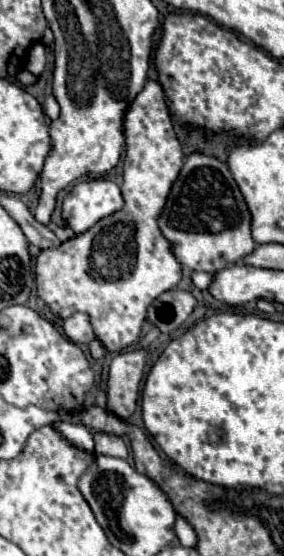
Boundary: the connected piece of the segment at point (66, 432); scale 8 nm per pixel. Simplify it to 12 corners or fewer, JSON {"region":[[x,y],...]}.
{"region":[[57,420],[55,430],[73,446],[93,452],[93,430],[83,422]]}

